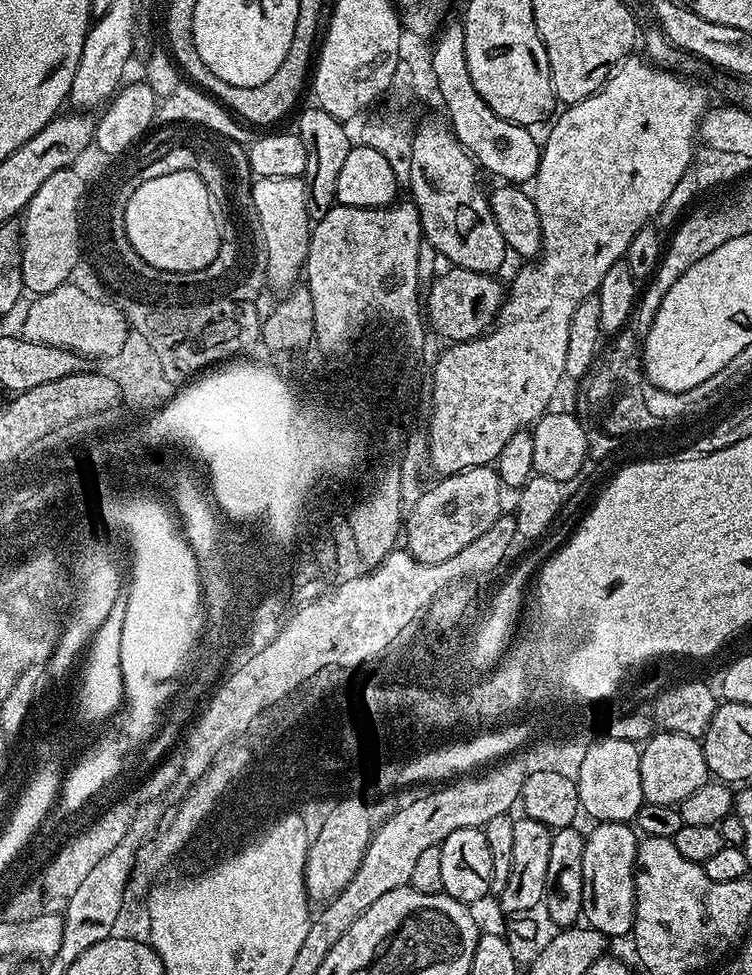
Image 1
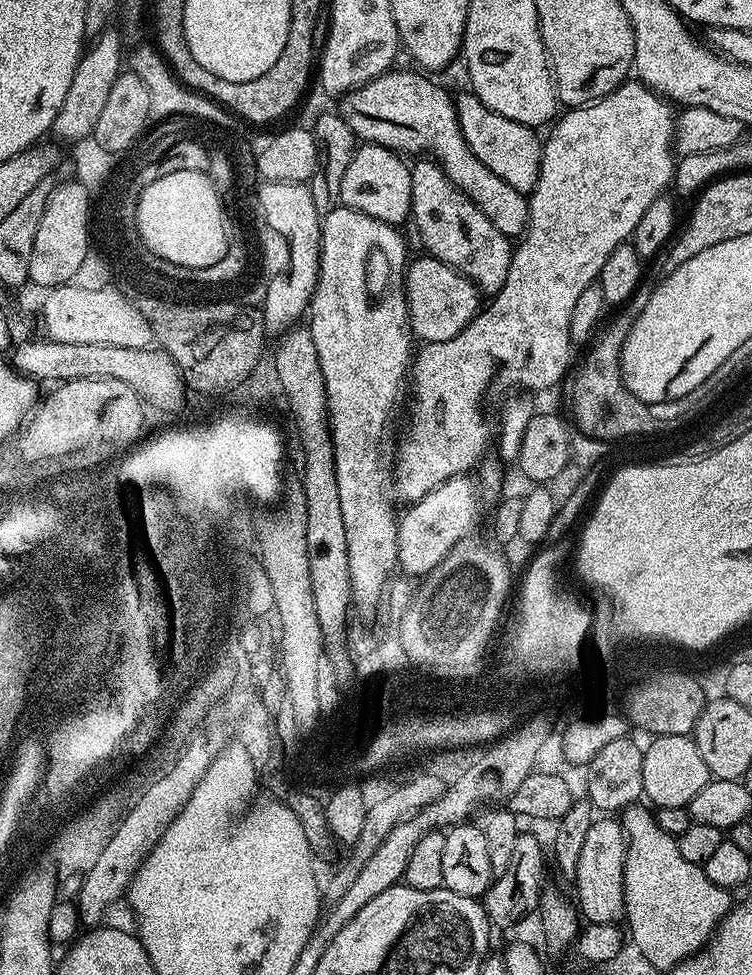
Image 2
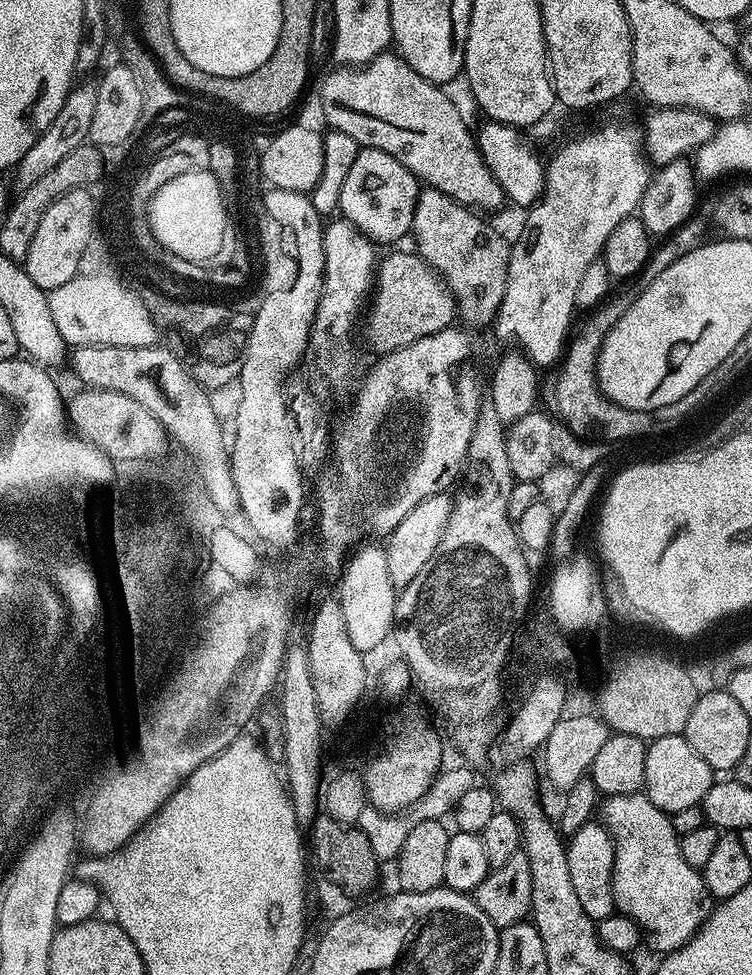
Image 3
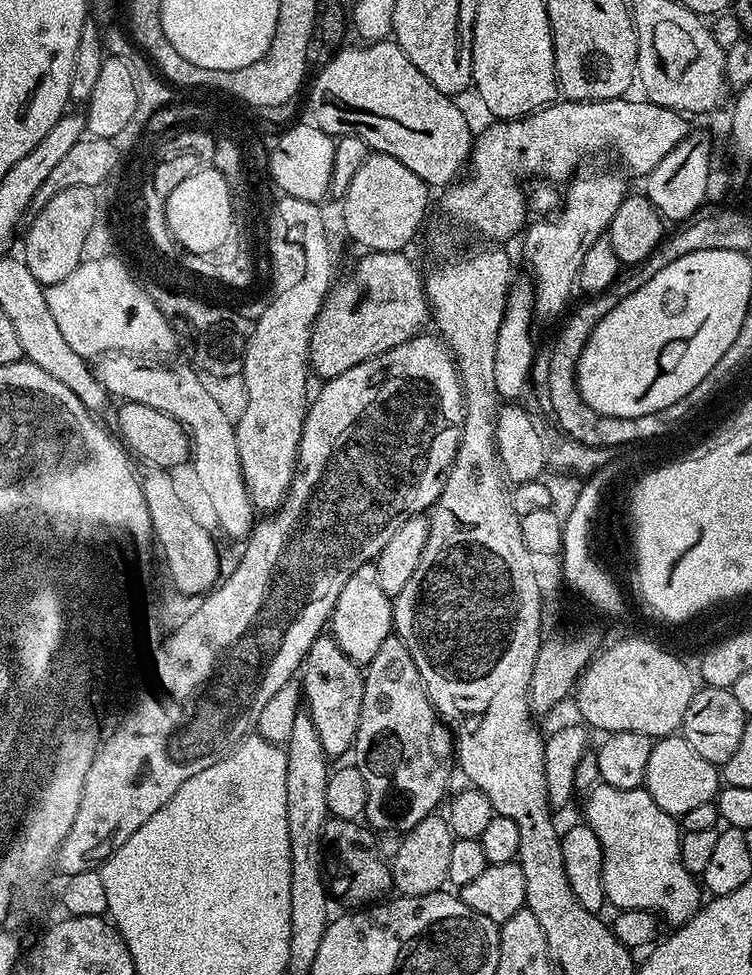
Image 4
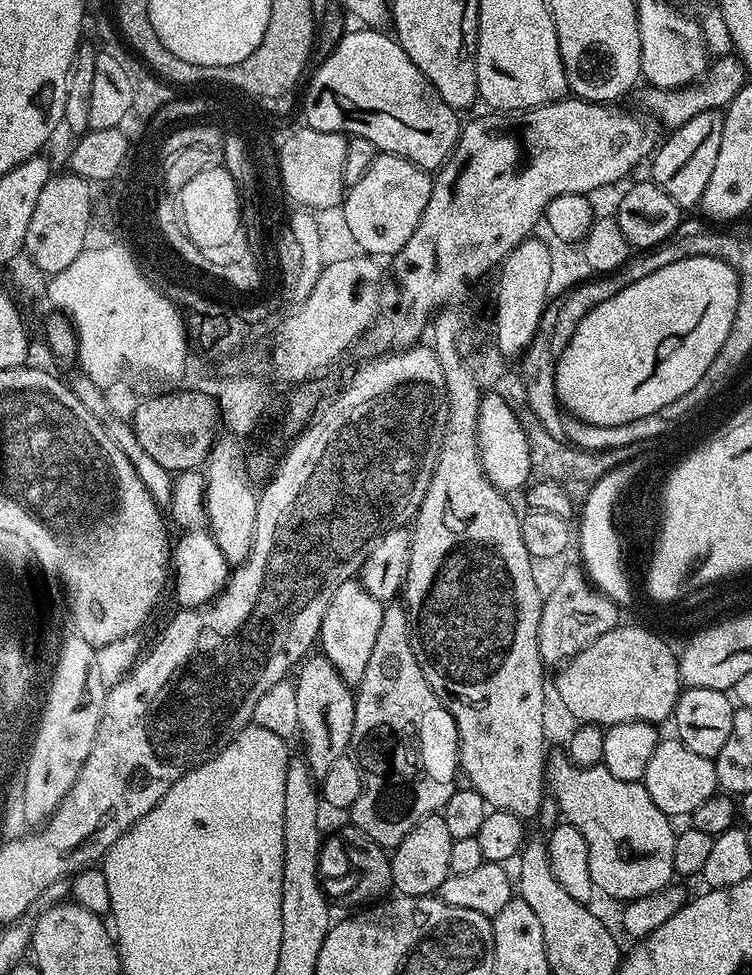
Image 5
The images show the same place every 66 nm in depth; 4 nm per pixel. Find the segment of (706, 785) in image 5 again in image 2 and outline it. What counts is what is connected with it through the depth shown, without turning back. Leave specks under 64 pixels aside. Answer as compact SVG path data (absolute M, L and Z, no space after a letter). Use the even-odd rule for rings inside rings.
M691 735L686 736L652 736L649 744L644 748L642 758L642 786L643 799L657 809L664 807L684 807L691 805L696 795L703 793L709 787L710 777L706 762L702 762L702 754L698 754L698 746Z

